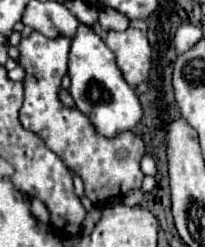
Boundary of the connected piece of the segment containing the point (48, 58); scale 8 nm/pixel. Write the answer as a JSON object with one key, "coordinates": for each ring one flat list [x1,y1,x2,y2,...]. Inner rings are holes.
{"coordinates":[[31,34,17,46,19,48,17,64,25,70,25,80,23,80,25,102,21,108,21,124,27,130,39,134,49,146,49,150,55,152,71,172,83,178,87,198,99,208,103,208,103,204,109,198,121,198,129,190,141,188,143,174,139,162,145,154,145,146,143,140,133,132,125,132,111,140,101,138,97,136,93,124,89,122,89,118,85,118,85,114,81,114,79,110,69,110,61,104,57,92,61,86,61,78,67,74,69,46,71,46,69,38,51,40,51,38,41,38,41,34],[119,150,129,152,125,160,117,158]]}

